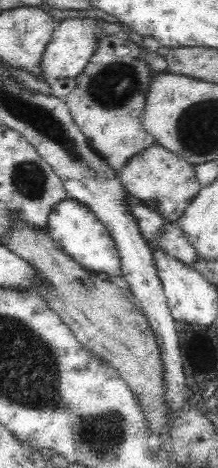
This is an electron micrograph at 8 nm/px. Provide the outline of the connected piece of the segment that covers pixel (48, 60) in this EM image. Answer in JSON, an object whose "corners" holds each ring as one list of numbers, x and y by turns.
{"corners":[[67,19,57,22,57,28,53,31,45,51,41,53,41,72,45,79,60,80,65,78,75,78,89,63,93,49,97,45,98,38,101,35,116,35,123,30,119,23,106,23,99,19]]}

